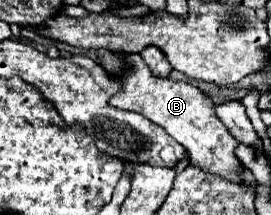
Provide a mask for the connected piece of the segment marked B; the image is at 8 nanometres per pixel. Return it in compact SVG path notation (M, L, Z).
M129 55L127 65L129 65L129 71L125 75L119 75L123 79L123 87L117 95L111 97L111 105L119 109L135 111L147 117L149 121L161 125L177 143L181 143L187 149L189 163L193 167L201 169L207 175L217 175L225 181L243 185L245 167L235 155L235 149L239 143L217 119L211 97L207 97L201 89L189 83L175 83L171 79L161 79L151 75L149 67L143 63L139 55Z

